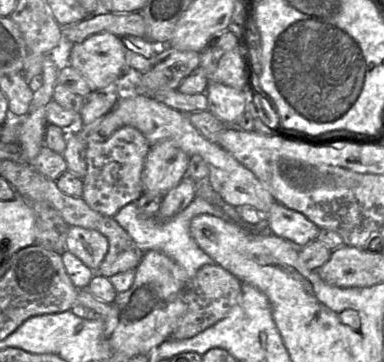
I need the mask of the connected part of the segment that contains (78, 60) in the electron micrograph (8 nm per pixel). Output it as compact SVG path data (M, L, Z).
M109 32L92 34L73 44L69 60L87 80L91 91L116 83L128 68L121 38Z

